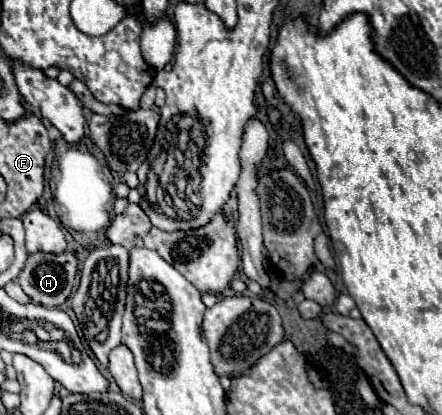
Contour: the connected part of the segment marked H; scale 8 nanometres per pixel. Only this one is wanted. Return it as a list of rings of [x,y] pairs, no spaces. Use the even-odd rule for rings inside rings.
[[[36,252],[36,254],[28,254],[28,260],[22,272],[18,274],[16,282],[22,286],[22,290],[34,304],[40,304],[46,308],[58,308],[76,290],[76,272],[78,272],[78,260],[72,252],[62,252],[62,254]]]

